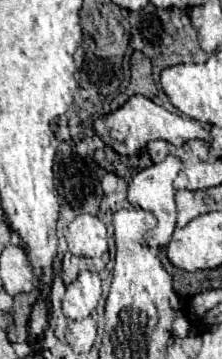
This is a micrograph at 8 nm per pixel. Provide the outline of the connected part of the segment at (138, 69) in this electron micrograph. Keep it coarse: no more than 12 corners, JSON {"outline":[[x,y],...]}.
{"outline":[[131,54],[129,94],[157,96],[151,60]]}

